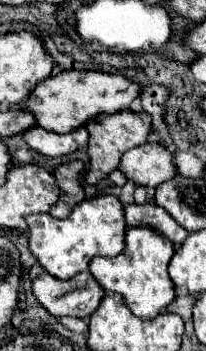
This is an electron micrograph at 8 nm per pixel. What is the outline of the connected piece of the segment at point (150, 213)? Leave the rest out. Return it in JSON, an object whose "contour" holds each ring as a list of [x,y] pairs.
{"contour":[[[147,203],[147,205],[127,205],[125,207],[125,221],[127,227],[149,227],[165,235],[169,241],[173,241],[177,247],[185,241],[187,231],[159,205]]]}

